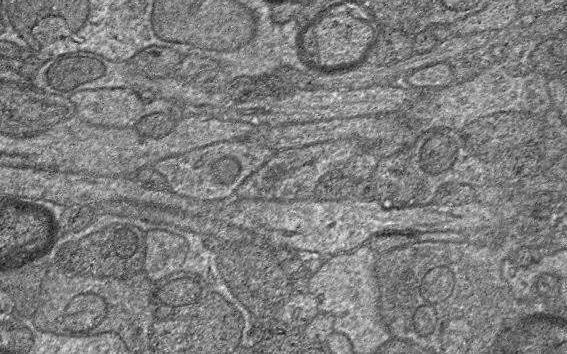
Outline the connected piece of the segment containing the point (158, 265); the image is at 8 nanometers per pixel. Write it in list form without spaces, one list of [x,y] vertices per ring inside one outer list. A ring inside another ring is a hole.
[[[164,230],[145,232],[145,261],[143,272],[152,282],[157,282],[181,271],[188,252],[188,244],[180,235]]]

